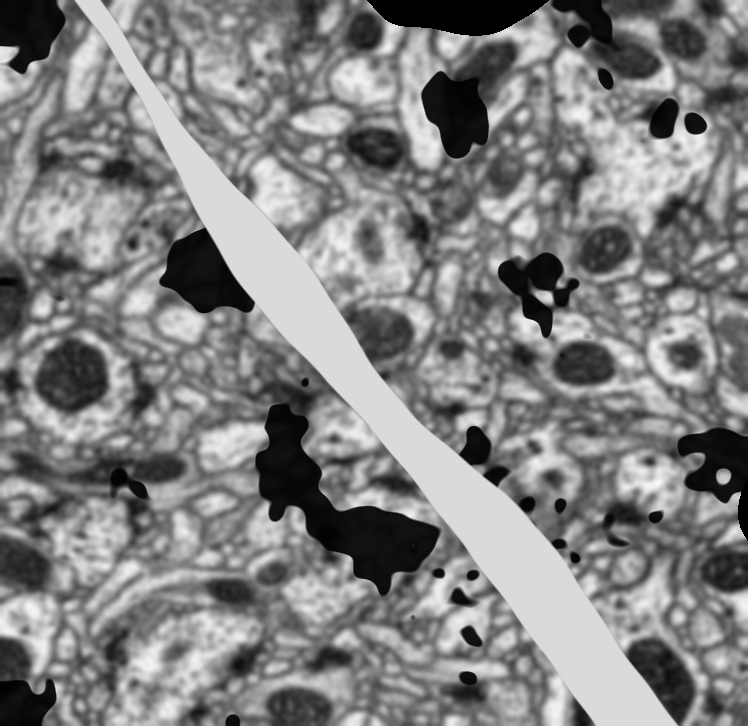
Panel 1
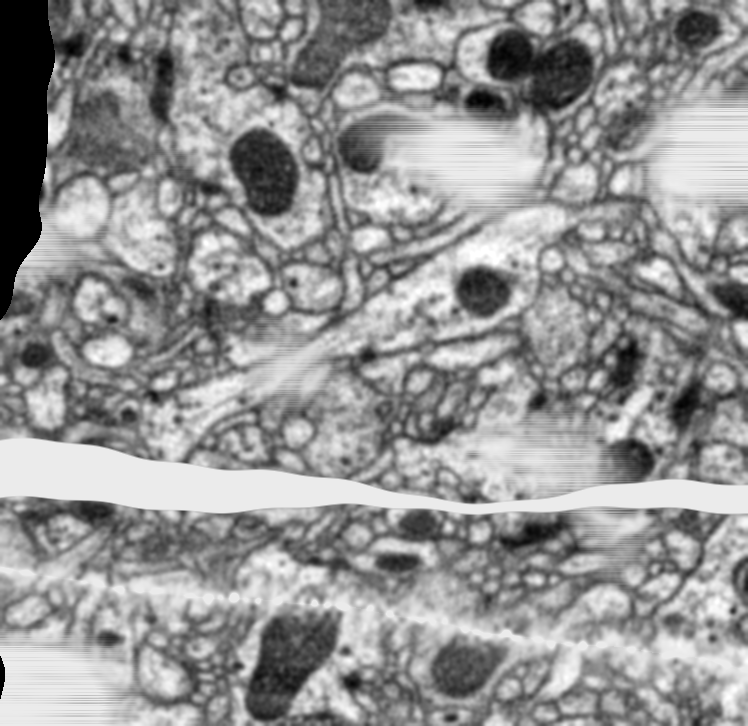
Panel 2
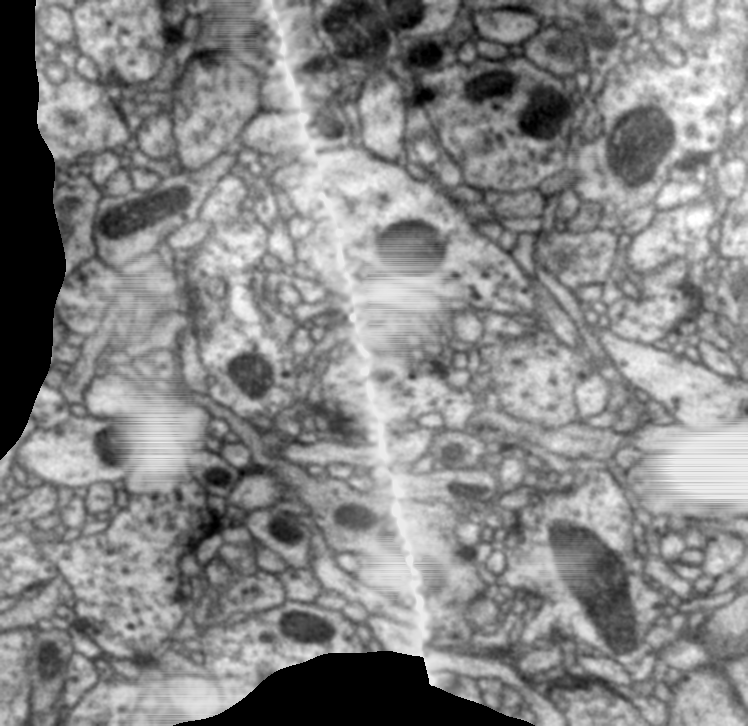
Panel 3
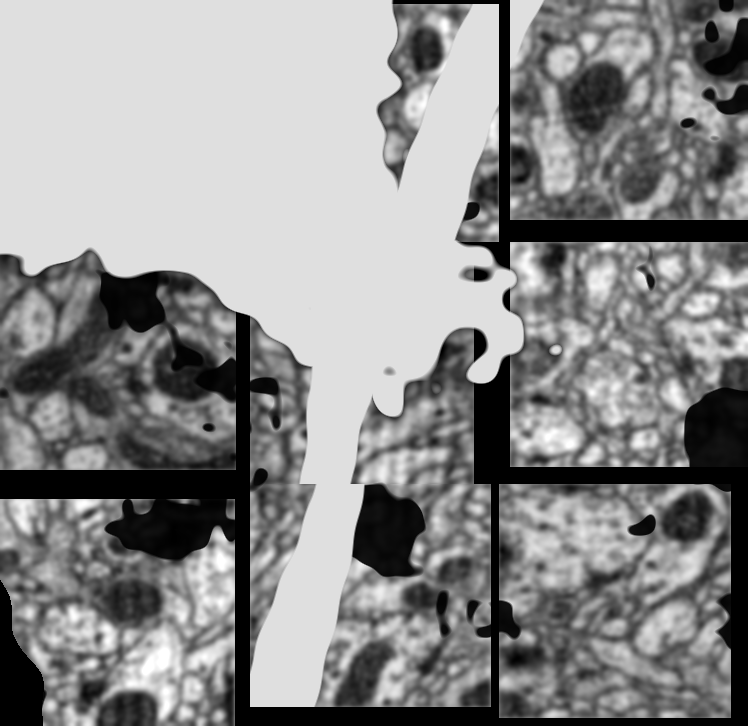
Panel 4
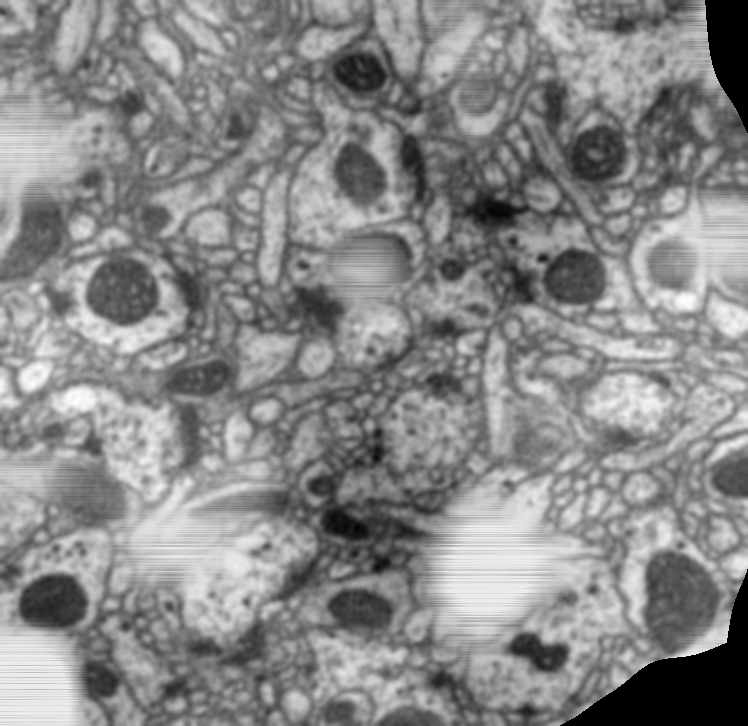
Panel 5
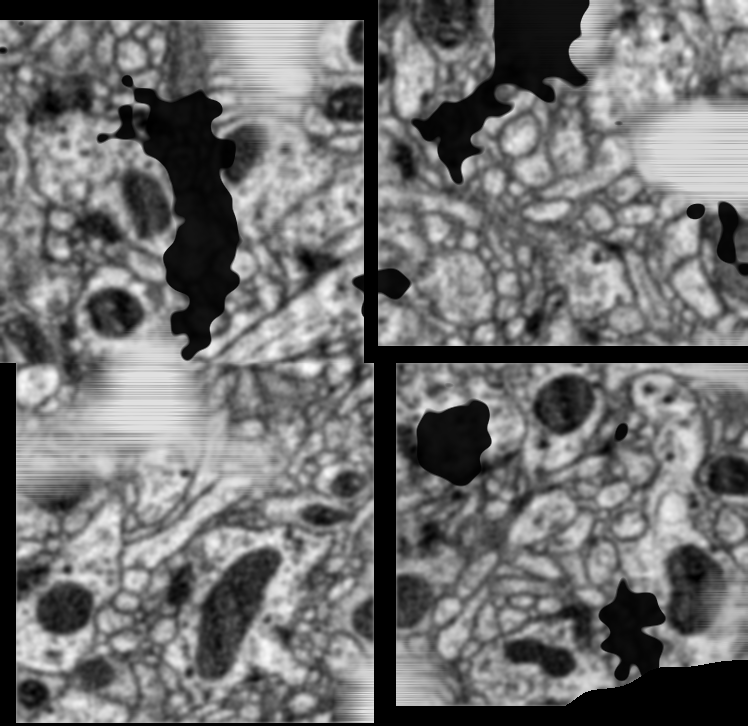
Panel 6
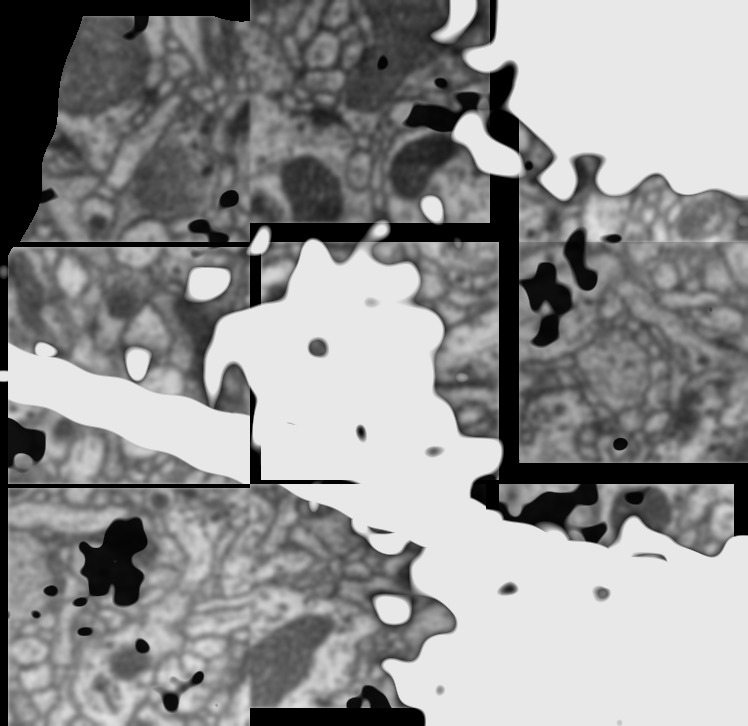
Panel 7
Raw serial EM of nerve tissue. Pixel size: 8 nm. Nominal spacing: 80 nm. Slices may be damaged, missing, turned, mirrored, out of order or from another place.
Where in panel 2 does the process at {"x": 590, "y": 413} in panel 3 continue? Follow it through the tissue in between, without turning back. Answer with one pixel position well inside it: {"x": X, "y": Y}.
{"x": 297, "y": 430}

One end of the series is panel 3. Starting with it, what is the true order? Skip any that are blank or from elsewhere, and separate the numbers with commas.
3, 2, 7, 6, 4, 1, 5

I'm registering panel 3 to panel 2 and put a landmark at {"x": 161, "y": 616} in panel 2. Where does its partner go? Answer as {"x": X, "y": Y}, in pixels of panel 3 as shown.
{"x": 730, "y": 566}

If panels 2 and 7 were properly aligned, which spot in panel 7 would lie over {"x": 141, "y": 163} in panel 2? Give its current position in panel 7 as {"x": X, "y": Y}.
{"x": 209, "y": 211}

